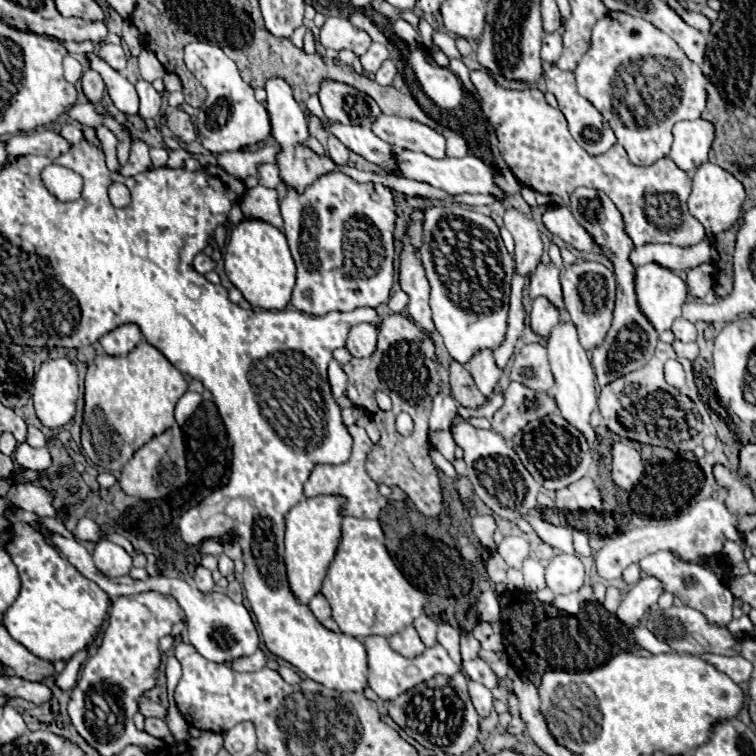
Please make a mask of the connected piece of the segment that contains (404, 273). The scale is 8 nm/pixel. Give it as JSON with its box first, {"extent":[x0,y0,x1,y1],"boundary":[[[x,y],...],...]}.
{"extent":[400,209,434,331],"boundary":[[[422,209],[412,213],[412,225],[408,227],[408,235],[404,237],[404,251],[400,255],[400,287],[408,293],[408,313],[418,323],[422,331],[434,331],[434,321],[428,305],[430,285],[424,275],[422,261],[416,255],[416,249],[422,243]]]}

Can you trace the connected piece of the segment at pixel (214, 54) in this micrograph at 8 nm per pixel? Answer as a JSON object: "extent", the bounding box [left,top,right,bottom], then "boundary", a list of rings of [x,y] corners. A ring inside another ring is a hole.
{"extent":[184,41,272,153],"boundary":[[[194,41],[184,47],[184,63],[186,67],[196,73],[194,77],[202,83],[208,97],[198,113],[198,135],[202,145],[210,153],[224,153],[224,151],[240,151],[244,147],[254,147],[270,137],[272,125],[268,111],[262,103],[256,101],[254,89],[242,81],[240,73],[236,71],[236,63],[218,47],[206,41]]]}

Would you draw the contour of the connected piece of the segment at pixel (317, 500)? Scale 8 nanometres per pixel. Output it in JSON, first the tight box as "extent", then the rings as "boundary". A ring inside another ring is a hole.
{"extent":[284,495,344,603],"boundary":[[[316,495],[316,497],[302,499],[286,515],[284,563],[286,563],[286,571],[288,571],[290,589],[302,603],[308,603],[320,591],[322,581],[324,581],[326,571],[328,571],[328,565],[332,563],[332,557],[338,549],[338,543],[342,537],[340,509],[344,509],[344,497]]]}

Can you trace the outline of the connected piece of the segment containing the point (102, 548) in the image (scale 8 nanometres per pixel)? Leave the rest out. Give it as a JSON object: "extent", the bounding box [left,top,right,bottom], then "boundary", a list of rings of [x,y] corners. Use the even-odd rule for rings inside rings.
{"extent":[94,541,132,577],"boundary":[[[100,541],[94,549],[94,565],[106,577],[122,577],[132,569],[132,557],[112,541]]]}

